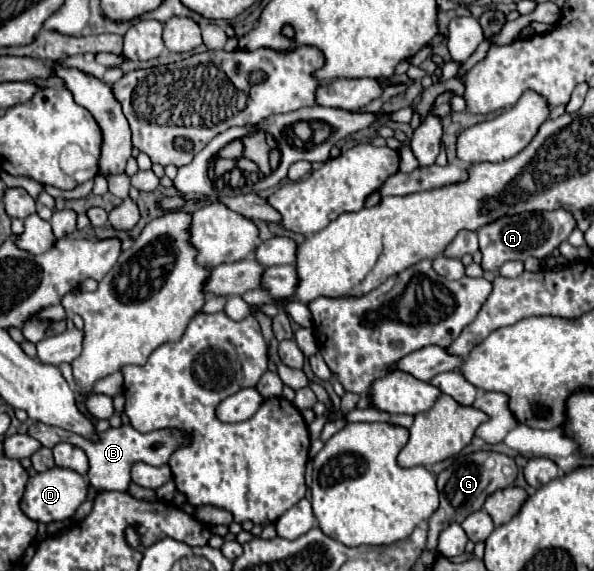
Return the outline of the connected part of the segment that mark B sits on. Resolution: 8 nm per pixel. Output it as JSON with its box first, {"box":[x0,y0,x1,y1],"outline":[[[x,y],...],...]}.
{"box":[28,423,192,491],"outline":[[[42,423],[32,425],[28,433],[32,437],[36,437],[38,441],[42,441],[44,447],[52,447],[58,441],[66,441],[66,443],[80,447],[88,457],[88,463],[90,463],[88,481],[96,491],[126,491],[130,485],[130,469],[134,463],[142,461],[148,465],[164,465],[176,449],[186,447],[192,441],[192,435],[182,431],[182,429],[170,429],[168,427],[168,429],[156,429],[150,433],[138,433],[130,425],[118,427],[118,429],[108,429],[104,433],[96,433],[96,437],[98,437],[96,441],[90,441],[82,435],[70,433],[70,431],[60,429],[60,427],[50,427],[50,425],[42,425]]]}

